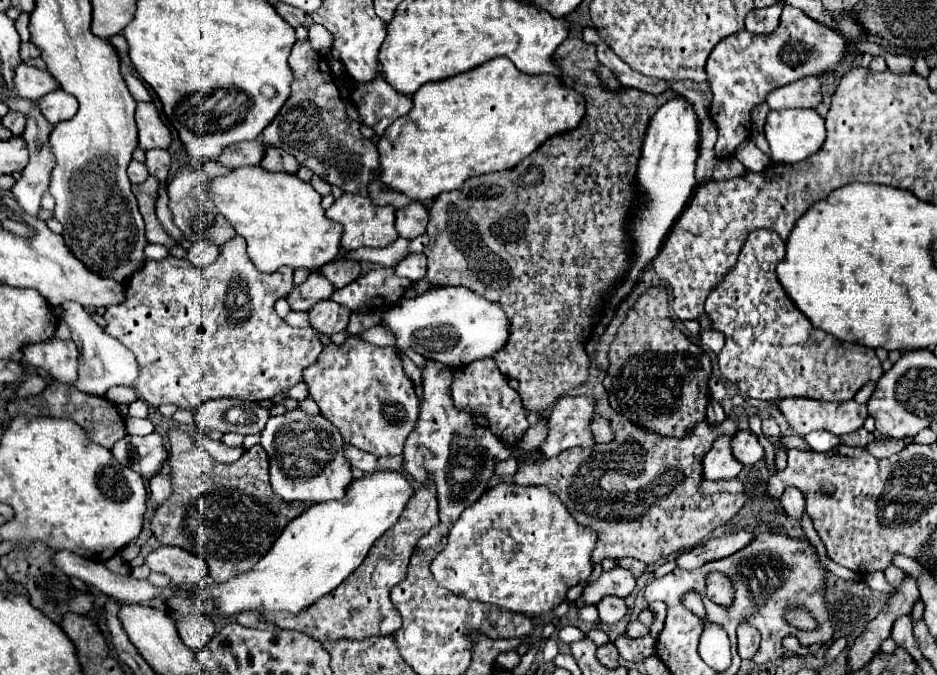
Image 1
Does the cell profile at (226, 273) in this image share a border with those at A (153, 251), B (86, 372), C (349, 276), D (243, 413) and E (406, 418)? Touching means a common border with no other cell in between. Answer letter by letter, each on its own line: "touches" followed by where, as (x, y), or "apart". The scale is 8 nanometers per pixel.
A: touches (157, 260)
B: touches (128, 350)
C: apart
D: touches (227, 397)
E: touches (311, 364)

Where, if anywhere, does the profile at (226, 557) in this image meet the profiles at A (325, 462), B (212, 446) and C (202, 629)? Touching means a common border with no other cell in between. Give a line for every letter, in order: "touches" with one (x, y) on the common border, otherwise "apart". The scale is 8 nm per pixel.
A: touches (269, 472)
B: touches (221, 462)
C: apart

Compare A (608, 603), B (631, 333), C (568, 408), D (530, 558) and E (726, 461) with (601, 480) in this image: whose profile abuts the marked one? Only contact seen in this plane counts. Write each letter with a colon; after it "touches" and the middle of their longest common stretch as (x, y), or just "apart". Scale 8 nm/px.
A: apart
B: touches (655, 432)
C: touches (564, 450)
D: touches (568, 512)
E: touches (709, 450)

